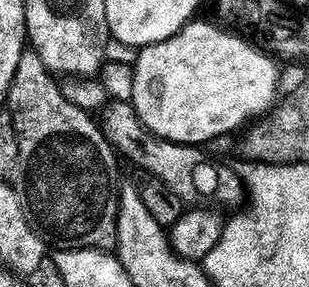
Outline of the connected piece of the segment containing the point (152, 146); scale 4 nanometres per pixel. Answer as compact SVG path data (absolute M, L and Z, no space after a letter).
M132 102L111 104L106 109L105 116L100 116L99 123L122 160L130 159L152 178L161 179L171 185L171 189L175 189L175 193L179 193L179 197L185 200L186 204L222 209L221 207L237 207L241 198L246 198L246 184L241 184L240 177L231 168L224 167L221 163L212 163L201 152L204 150L200 146L169 143L165 139L157 138L143 125Z

